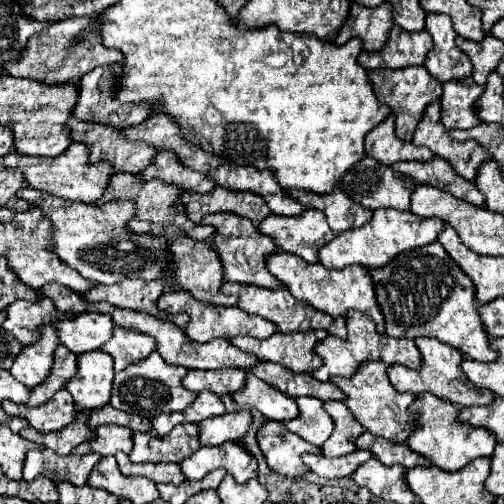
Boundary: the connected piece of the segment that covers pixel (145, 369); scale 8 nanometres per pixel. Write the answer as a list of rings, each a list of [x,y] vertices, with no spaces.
[[[154,351],[148,359],[142,359],[114,375],[114,391],[112,391],[110,405],[128,415],[142,415],[144,419],[154,419],[160,413],[184,411],[198,395],[182,387],[182,379],[186,377],[186,373],[188,373],[186,367],[170,365],[162,359],[162,355]]]

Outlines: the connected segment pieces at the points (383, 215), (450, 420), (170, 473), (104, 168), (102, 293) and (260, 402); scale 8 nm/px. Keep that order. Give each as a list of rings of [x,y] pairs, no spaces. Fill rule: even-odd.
[[[376,209],[370,223],[344,231],[338,237],[334,237],[326,247],[320,251],[320,261],[324,267],[330,269],[342,269],[348,265],[364,265],[364,267],[386,267],[390,259],[394,259],[402,251],[424,247],[444,231],[446,223],[442,219],[418,219],[418,215],[410,215],[410,211],[398,211],[398,209]]]
[[[422,393],[412,405],[412,411],[418,413],[416,431],[408,437],[406,443],[412,451],[426,455],[436,467],[444,471],[458,471],[478,457],[492,457],[492,451],[498,443],[494,439],[494,433],[482,427],[470,427],[470,423],[460,423],[458,421],[460,409],[454,407],[448,399],[438,399],[436,395]]]
[[[122,451],[116,453],[116,461],[124,475],[142,475],[154,483],[172,483],[172,485],[186,481],[182,469],[174,463],[130,463],[128,455]]]
[[[72,143],[62,155],[54,159],[38,159],[38,157],[20,155],[18,163],[22,161],[28,161],[20,169],[26,177],[26,183],[32,189],[40,189],[56,197],[64,197],[70,201],[84,201],[84,203],[96,203],[106,191],[106,183],[110,183],[110,175],[116,173],[110,167],[110,163],[90,163],[90,159],[86,159],[86,147],[82,147],[82,143]]]
[[[124,279],[114,285],[94,285],[90,291],[84,293],[84,299],[88,301],[108,301],[114,307],[130,309],[130,311],[144,311],[150,315],[156,315],[160,319],[168,319],[178,327],[186,327],[188,317],[184,313],[170,315],[158,309],[156,301],[164,291],[162,281],[144,281],[144,279]]]
[[[248,375],[246,387],[232,397],[238,405],[254,407],[272,421],[290,421],[298,417],[298,405],[294,399],[290,399],[290,395],[274,391],[274,387],[262,383],[262,379],[254,379],[254,375]]]

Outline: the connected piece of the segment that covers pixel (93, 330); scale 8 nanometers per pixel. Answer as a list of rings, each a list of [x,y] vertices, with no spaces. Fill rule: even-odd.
[[[80,313],[74,319],[54,323],[54,327],[58,329],[60,343],[76,355],[100,349],[114,331],[110,315],[102,313]]]

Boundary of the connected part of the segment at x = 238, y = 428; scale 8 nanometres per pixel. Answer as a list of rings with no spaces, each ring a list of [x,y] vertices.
[[[248,409],[210,417],[210,419],[204,419],[202,423],[198,423],[200,441],[202,441],[202,445],[222,445],[226,441],[242,443],[250,425],[252,425],[252,415]]]

